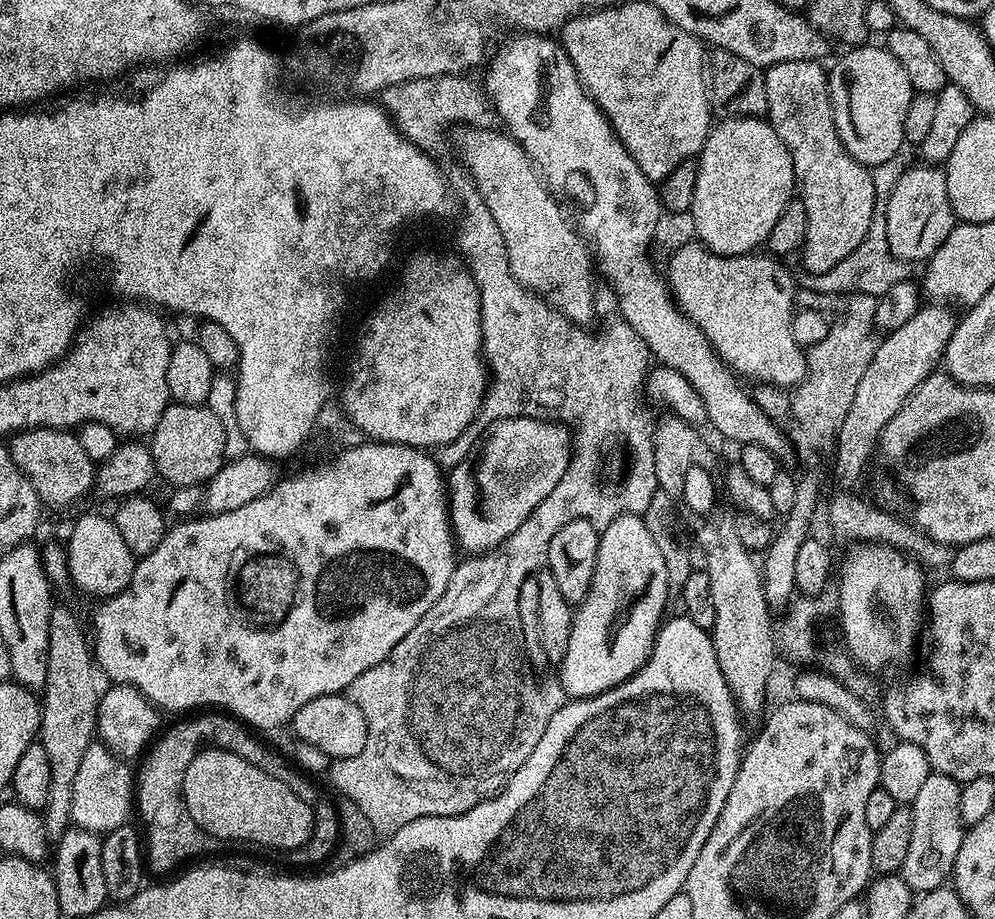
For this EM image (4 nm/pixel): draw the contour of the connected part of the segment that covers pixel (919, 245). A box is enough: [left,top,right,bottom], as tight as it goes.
[886,166,958,262]

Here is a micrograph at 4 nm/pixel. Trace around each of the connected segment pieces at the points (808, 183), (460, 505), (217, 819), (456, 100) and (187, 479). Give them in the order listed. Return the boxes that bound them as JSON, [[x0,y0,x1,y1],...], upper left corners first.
[[764,60,875,274],[446,416,574,554],[184,746,316,854],[378,73,497,154],[150,403,228,489]]

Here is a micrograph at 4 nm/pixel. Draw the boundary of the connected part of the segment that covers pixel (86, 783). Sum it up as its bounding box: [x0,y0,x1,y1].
[71,743,134,834]

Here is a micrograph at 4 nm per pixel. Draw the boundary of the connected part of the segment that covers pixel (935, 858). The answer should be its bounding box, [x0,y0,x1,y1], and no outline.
[899,771,966,894]

